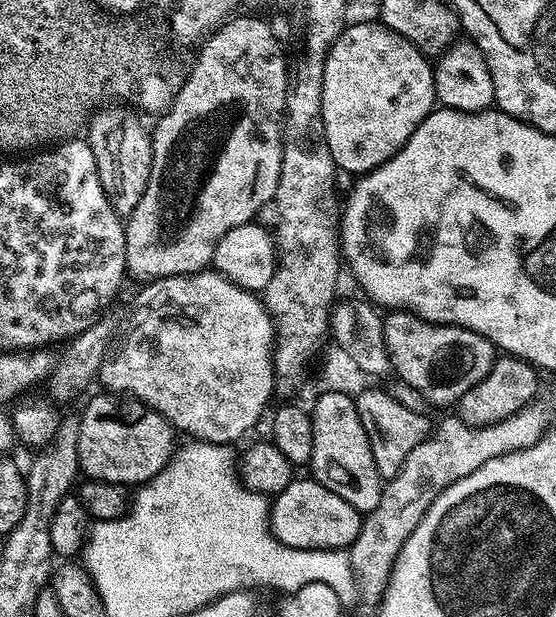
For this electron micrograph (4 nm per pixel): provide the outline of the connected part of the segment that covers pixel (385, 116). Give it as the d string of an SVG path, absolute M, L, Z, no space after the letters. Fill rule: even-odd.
M359 21L356 25L348 24L343 32L339 34L339 37L331 43L324 62L323 122L325 123L325 139L329 143L329 151L333 155L336 166L342 172L344 169L347 173L355 173L354 175L372 173L379 165L384 165L406 143L409 135L413 135L413 131L432 113L437 105L435 100L435 74L432 62L423 56L417 46L409 43L409 39L405 39L399 33L394 33L393 30L382 23L372 21Z

